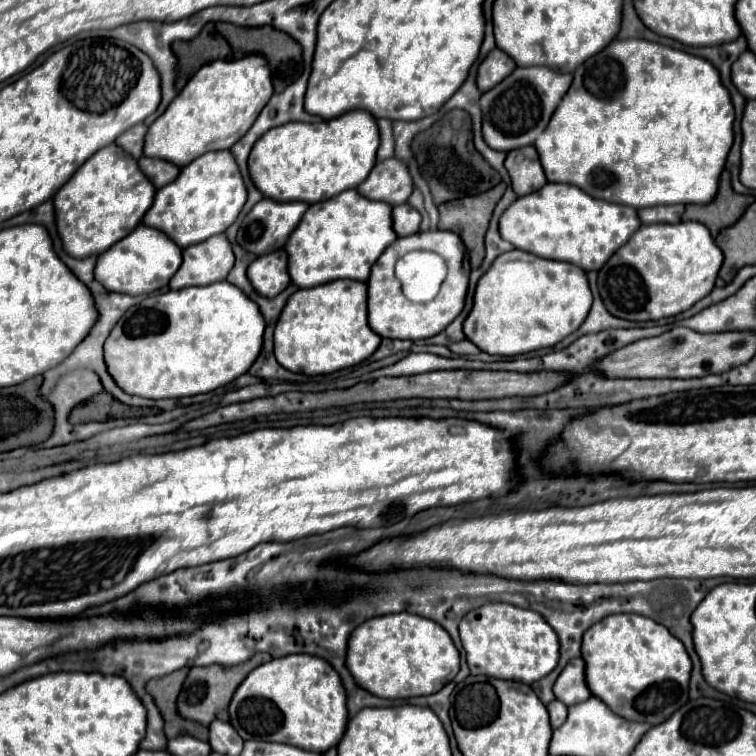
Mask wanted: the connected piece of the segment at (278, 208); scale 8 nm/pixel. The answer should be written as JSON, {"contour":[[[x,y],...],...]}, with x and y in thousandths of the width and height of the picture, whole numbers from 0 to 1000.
{"contour":[[[347,262],[333,275],[333,280],[320,291],[312,320],[339,339],[349,339],[352,333],[362,333],[362,328],[376,328],[384,310],[392,304],[394,294],[399,291],[405,275],[407,275],[405,267],[365,267],[357,262]]]}

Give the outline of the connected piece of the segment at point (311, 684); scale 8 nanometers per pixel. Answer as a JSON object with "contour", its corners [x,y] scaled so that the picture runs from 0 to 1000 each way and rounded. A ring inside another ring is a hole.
{"contour":[[[410,865],[373,868],[336,884],[315,907],[304,931],[304,955],[323,979],[357,979],[431,995],[458,968],[458,913],[431,873]]]}

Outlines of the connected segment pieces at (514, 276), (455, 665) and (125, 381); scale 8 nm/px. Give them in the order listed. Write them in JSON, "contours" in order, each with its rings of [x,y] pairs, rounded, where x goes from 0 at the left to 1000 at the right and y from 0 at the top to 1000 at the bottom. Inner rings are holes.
{"contours":[[[[675,331],[635,368],[627,389],[627,407],[614,426],[614,442],[646,468],[696,468],[728,460],[762,439],[780,407],[783,386],[770,354],[751,347],[722,344],[693,331]]],[[[540,810],[484,820],[463,839],[458,881],[479,910],[503,923],[566,921],[587,910],[608,886],[608,862],[585,828]]],[[[294,370],[275,378],[225,384],[183,399],[146,439],[138,455],[138,471],[151,503],[172,521],[206,529],[257,524],[280,519],[325,495],[347,463],[349,434],[352,426],[341,402],[336,402],[336,397],[331,397],[315,378]]]]}

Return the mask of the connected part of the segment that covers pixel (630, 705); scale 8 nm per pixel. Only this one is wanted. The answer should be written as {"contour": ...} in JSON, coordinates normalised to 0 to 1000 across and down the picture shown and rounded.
{"contour":[[[847,812],[802,815],[772,839],[770,870],[775,873],[778,910],[823,950],[868,960],[910,929],[913,868],[905,852],[862,817]]]}

